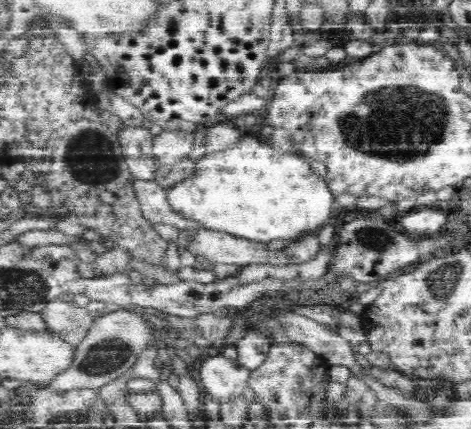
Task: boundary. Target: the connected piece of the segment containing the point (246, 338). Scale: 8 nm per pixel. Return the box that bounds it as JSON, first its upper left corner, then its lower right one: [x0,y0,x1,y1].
[236,330,272,370]

